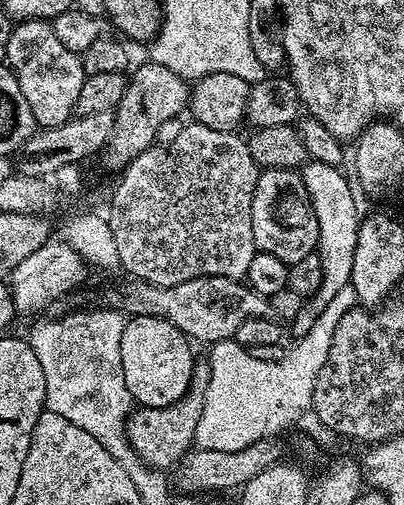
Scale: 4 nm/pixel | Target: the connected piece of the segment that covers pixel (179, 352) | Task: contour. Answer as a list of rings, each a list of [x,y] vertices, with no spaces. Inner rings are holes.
[[[142,315],[129,316],[125,320],[122,331],[122,375],[126,375],[126,387],[137,406],[157,409],[182,399],[192,378],[194,354],[191,347],[189,338],[166,319]]]

